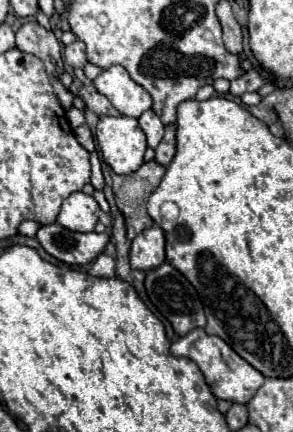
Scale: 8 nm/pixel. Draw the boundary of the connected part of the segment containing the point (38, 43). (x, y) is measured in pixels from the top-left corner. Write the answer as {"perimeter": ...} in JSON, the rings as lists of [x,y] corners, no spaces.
{"perimeter":[[[28,21],[16,31],[16,47],[20,51],[32,53],[44,61],[46,73],[52,81],[52,87],[54,87],[58,101],[62,103],[64,109],[70,109],[74,105],[74,95],[70,89],[66,89],[60,83],[60,73],[64,71],[62,69],[62,57],[60,57],[62,47],[60,47],[58,39],[54,37],[54,33],[46,31],[36,21]]]}

